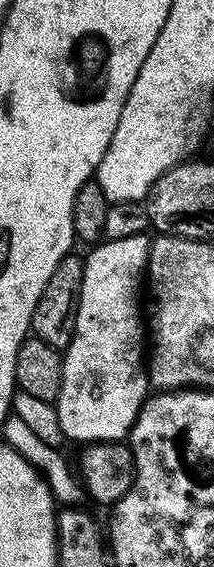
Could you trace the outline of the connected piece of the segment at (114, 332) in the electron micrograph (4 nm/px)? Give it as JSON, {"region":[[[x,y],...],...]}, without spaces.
{"region":[[[147,234],[137,236],[125,236],[125,240],[103,240],[94,247],[91,255],[86,255],[83,264],[83,283],[79,293],[79,303],[75,309],[75,331],[71,337],[71,343],[63,354],[63,379],[61,380],[61,392],[53,405],[57,412],[57,420],[61,420],[61,432],[64,439],[71,438],[78,444],[90,444],[93,442],[117,442],[126,439],[130,435],[133,424],[141,412],[143,403],[149,397],[149,379],[145,365],[145,314],[139,311],[139,289],[144,289],[147,261],[151,251],[151,238]]]}

